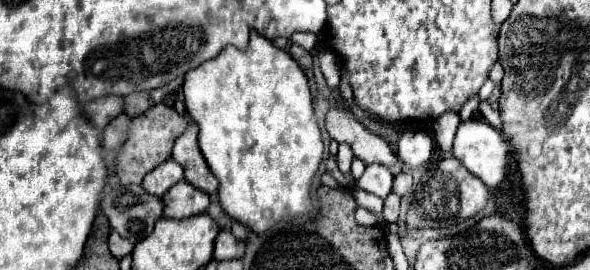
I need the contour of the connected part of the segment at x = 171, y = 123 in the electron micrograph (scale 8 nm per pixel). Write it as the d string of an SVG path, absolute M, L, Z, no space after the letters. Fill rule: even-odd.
M158 103L152 109L148 109L146 113L138 115L132 121L128 139L124 141L124 145L118 153L118 159L116 159L116 175L120 175L122 185L140 185L142 179L152 169L156 169L164 161L168 161L172 157L174 141L184 133L188 123L190 123L190 119L178 115L172 107L168 107L164 103Z

